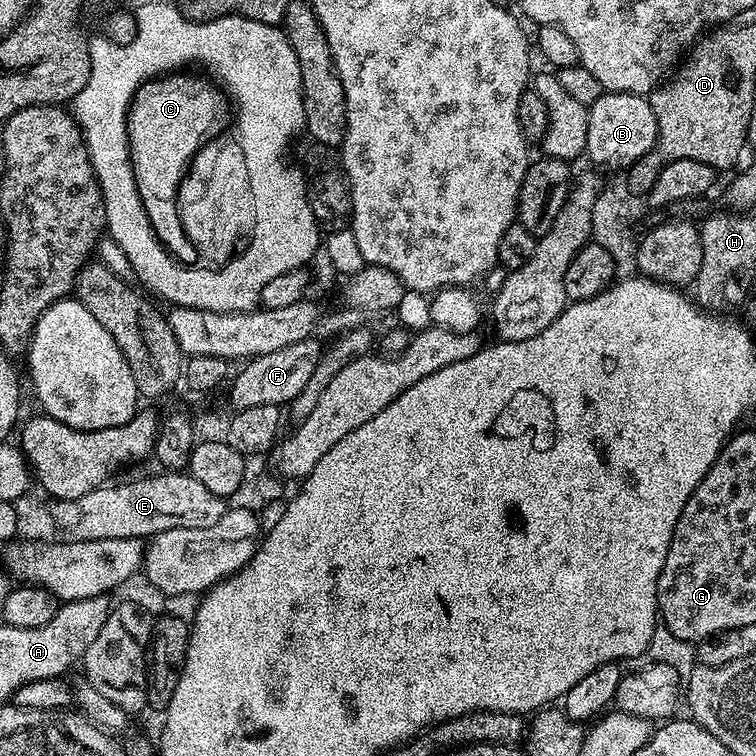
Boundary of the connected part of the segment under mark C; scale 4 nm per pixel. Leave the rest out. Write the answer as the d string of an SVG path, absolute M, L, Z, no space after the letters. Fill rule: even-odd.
M180 70L144 81L132 95L132 104L128 108L128 153L132 159L138 198L142 198L146 218L161 246L173 260L184 266L195 265L192 263L197 263L198 257L196 247L182 226L176 201L178 190L197 150L214 130L221 127L224 100L226 104L225 93L211 79L203 80L200 76L188 74Z

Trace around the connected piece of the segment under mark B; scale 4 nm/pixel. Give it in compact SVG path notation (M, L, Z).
M605 92L588 110L586 156L604 168L627 170L656 147L656 115L648 96Z

